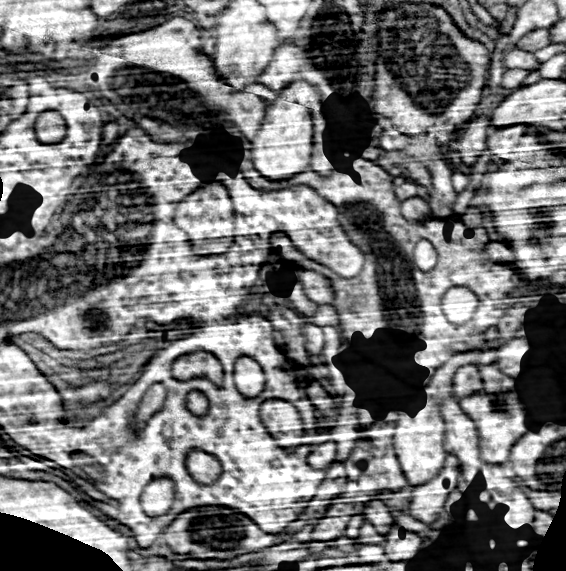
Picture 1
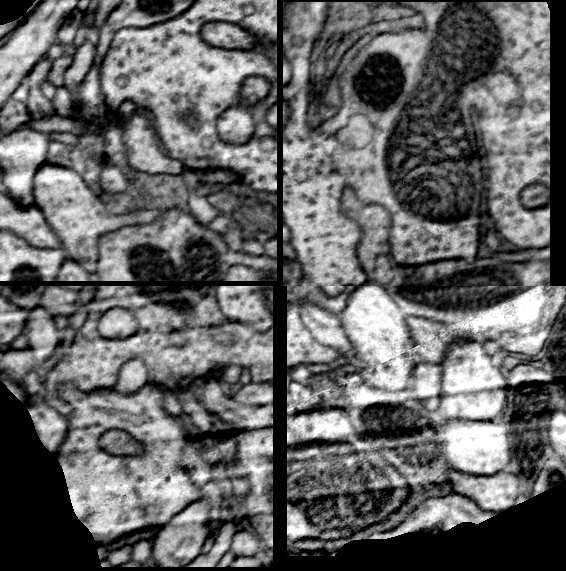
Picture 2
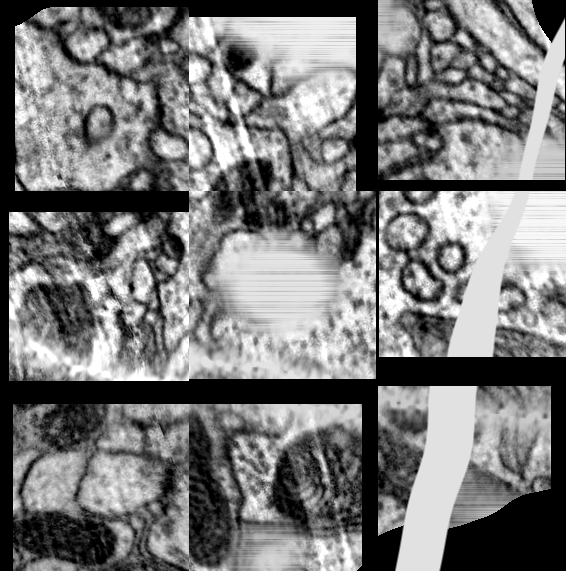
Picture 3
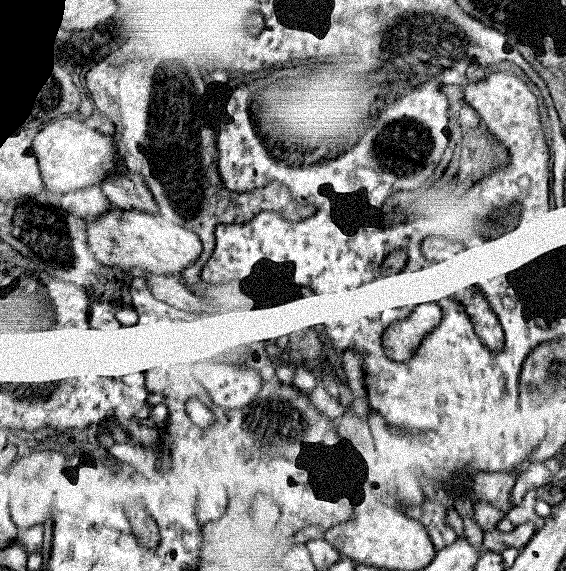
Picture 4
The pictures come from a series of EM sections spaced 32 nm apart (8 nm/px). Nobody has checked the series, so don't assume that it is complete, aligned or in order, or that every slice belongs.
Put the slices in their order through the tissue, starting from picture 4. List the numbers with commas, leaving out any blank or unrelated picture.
4, 2, 3, 1

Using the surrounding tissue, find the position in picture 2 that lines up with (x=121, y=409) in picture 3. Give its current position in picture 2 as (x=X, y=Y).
(x=399, y=388)

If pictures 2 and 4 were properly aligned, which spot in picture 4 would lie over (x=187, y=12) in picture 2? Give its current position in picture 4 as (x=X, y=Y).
(x=521, y=364)

